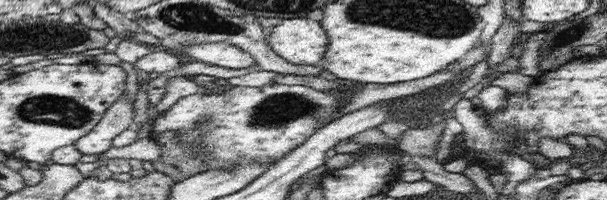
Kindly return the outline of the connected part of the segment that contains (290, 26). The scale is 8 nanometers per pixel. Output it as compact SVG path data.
M305 18L284 19L266 35L270 48L292 64L320 64L328 35L321 22Z

